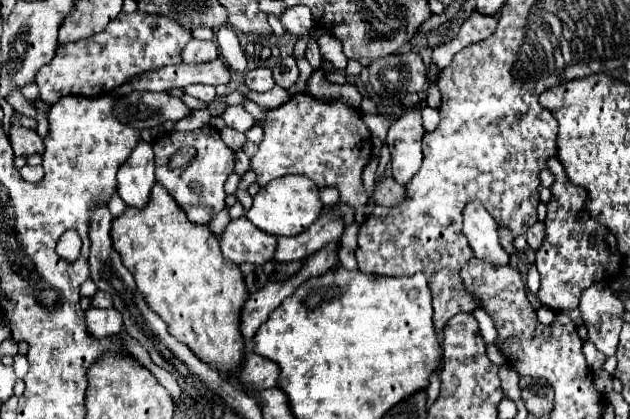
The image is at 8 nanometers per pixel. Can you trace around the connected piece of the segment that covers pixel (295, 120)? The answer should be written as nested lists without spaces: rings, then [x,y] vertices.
[[[296,93],[284,105],[268,109],[260,125],[264,139],[258,143],[256,155],[250,157],[250,169],[256,173],[258,185],[266,185],[284,175],[304,175],[320,189],[338,189],[340,201],[358,209],[357,223],[364,221],[363,208],[368,195],[362,183],[362,171],[372,157],[372,145],[360,111],[342,101],[322,101],[308,93]]]

